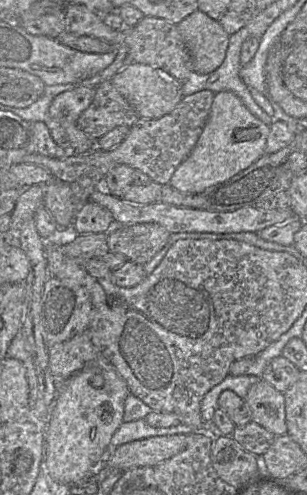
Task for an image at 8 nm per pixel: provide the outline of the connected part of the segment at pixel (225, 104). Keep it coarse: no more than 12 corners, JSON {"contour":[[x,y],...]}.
{"contour":[[230,91],[169,185],[200,193],[265,153],[270,127]]}

